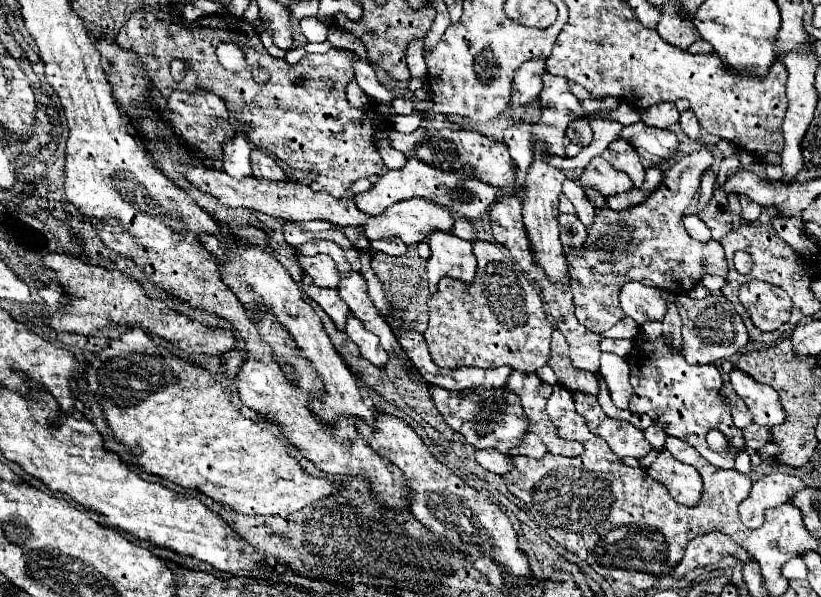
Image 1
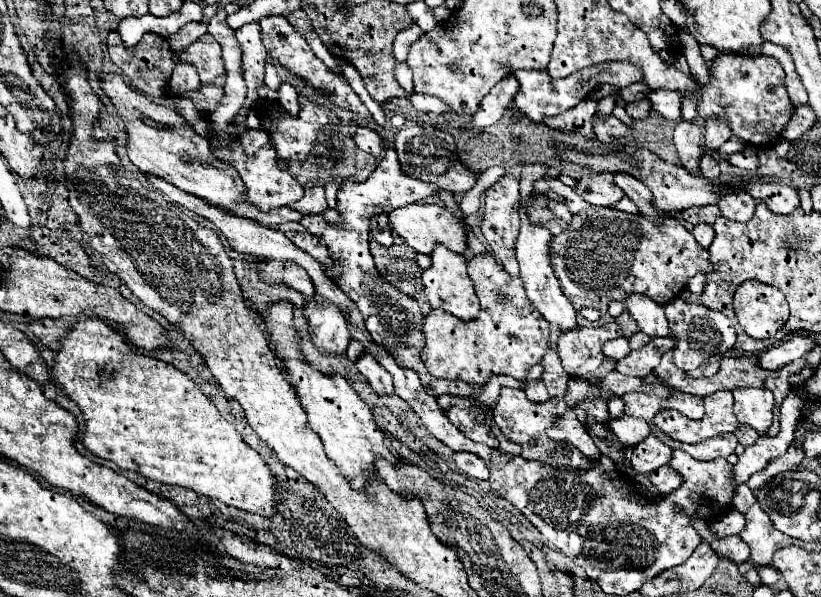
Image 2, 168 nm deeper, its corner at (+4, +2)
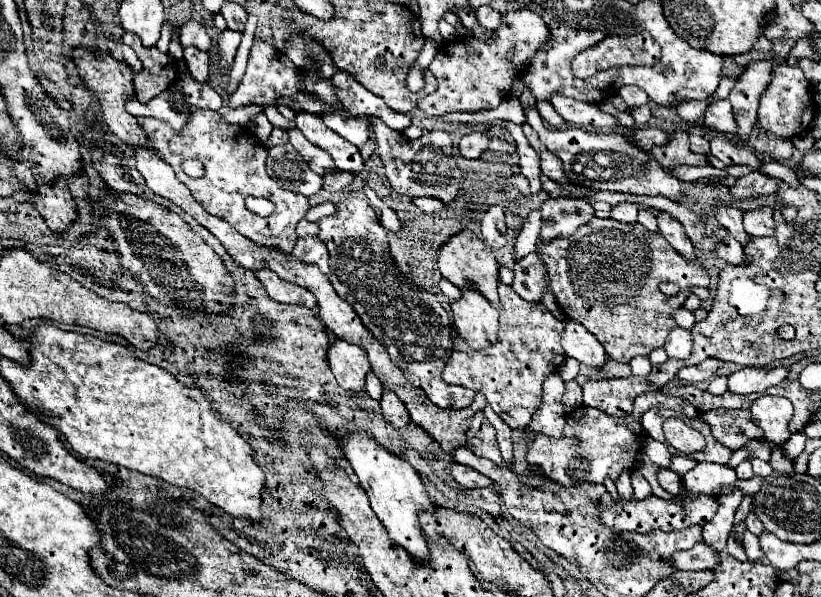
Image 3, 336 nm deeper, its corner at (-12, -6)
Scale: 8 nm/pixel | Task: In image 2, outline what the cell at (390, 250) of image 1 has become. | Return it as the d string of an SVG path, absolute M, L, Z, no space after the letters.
M386 214L382 216L374 216L372 220L370 220L370 234L372 234L372 238L380 244L380 246L390 246L392 242L394 242L394 238L392 238L392 232L386 228Z

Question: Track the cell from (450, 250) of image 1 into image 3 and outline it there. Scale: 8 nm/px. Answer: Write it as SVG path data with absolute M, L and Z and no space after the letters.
M464 288L462 298L452 302L456 330L474 350L492 346L498 338L498 310L484 300L486 298L480 296L480 292Z

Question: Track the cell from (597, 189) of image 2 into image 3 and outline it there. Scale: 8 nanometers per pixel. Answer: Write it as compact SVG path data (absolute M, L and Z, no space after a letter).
M628 202L612 208L612 218L618 220L618 222L624 222L624 224L634 224L636 214L638 214L638 208L634 204L628 204Z

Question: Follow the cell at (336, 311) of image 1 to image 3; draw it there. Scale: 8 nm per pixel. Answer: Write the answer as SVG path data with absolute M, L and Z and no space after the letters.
M334 340L328 350L330 368L344 390L362 392L366 384L366 374L372 370L368 366L368 358L360 346L352 346L344 340Z

